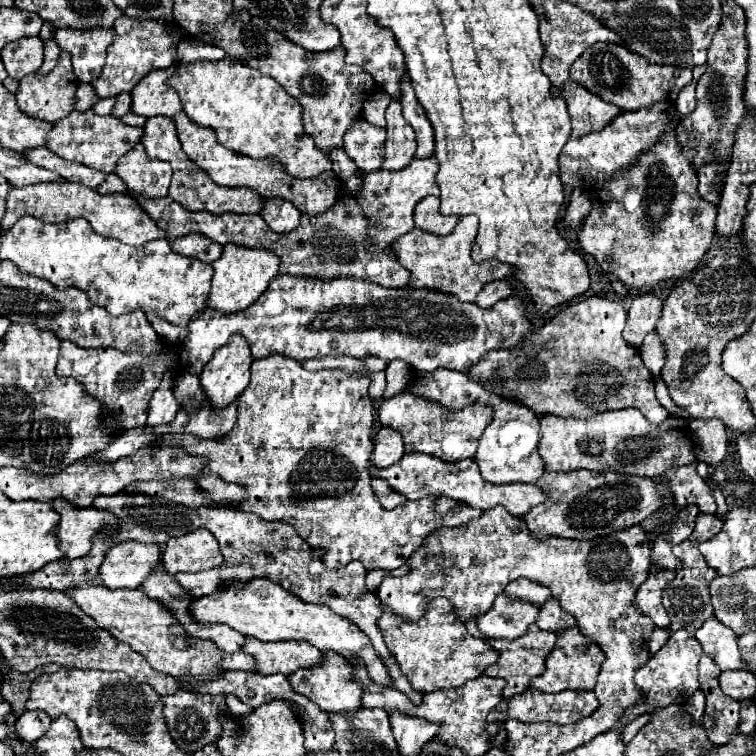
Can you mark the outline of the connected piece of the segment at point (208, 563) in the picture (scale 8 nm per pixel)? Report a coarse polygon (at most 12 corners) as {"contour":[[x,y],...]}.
{"contour":[[203,528],[171,538],[161,560],[169,574],[219,568],[215,536]]}

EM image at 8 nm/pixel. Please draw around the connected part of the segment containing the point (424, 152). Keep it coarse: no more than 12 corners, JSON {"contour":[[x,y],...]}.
{"contour":[[409,78],[401,84],[405,120],[417,134],[415,158],[433,154],[433,128]]}

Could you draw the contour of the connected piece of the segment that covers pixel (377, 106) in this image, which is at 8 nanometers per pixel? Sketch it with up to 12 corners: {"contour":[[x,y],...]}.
{"contour":[[383,90],[365,102],[365,118],[385,128],[385,110],[391,96]]}

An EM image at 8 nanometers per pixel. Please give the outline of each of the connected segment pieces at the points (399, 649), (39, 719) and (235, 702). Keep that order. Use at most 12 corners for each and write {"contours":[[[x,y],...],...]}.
{"contours":[[[447,600],[419,620],[381,604],[389,652],[419,692],[459,688],[499,654]],[[23,712],[15,722],[27,744],[39,740],[51,724],[45,712]],[[235,694],[225,696],[225,704],[235,716],[245,716],[253,708],[245,706]]]}

